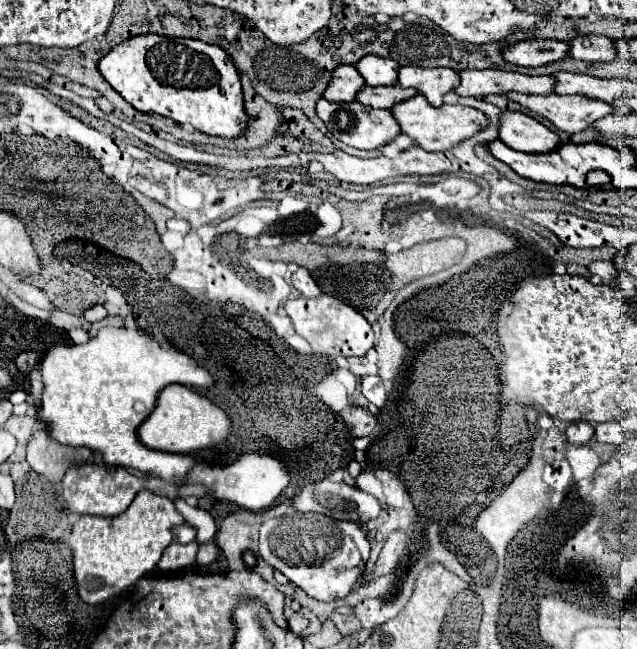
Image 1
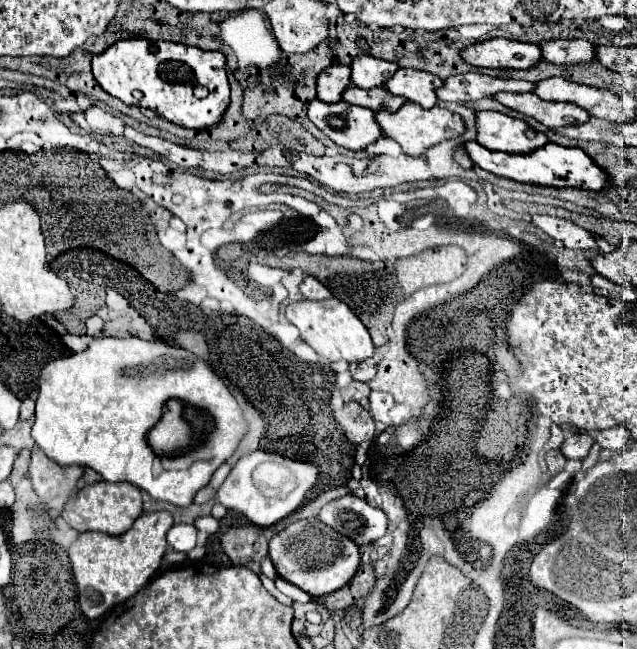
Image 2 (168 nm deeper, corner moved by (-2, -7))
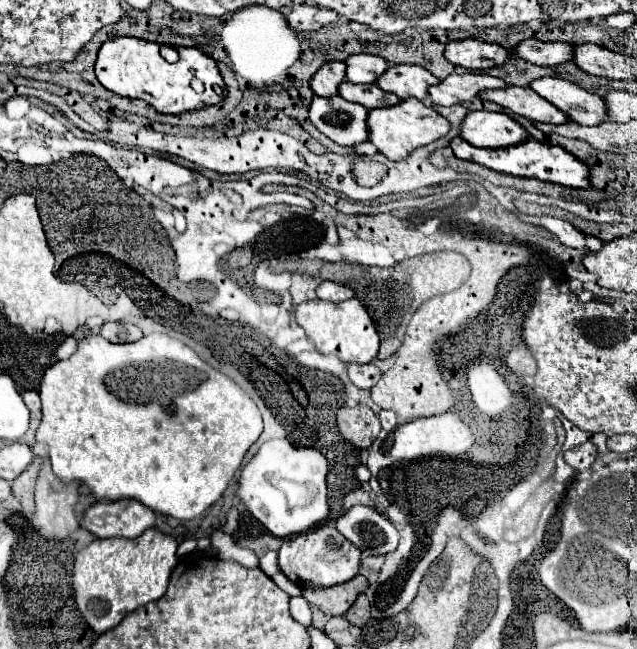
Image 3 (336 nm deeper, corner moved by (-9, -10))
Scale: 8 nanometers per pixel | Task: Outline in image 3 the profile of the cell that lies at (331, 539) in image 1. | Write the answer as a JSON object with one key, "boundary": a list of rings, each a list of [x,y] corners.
{"boundary":[[[323,523],[313,527],[311,531],[299,533],[287,539],[279,549],[279,567],[281,571],[301,589],[323,589],[347,583],[359,573],[361,567],[361,551],[353,547],[335,527],[333,523]]]}

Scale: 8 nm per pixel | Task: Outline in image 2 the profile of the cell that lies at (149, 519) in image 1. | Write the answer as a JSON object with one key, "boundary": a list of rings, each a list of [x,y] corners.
{"boundary":[[[168,512],[142,514],[134,526],[122,536],[110,536],[100,532],[82,532],[68,550],[74,582],[78,586],[78,604],[88,618],[98,618],[112,606],[132,598],[142,586],[146,586],[166,552],[166,532],[172,528],[172,516]]]}

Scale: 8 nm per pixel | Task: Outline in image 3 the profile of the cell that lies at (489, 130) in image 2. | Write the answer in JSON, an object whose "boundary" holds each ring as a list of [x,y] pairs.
{"boundary":[[[471,111],[461,125],[461,137],[475,147],[501,149],[525,143],[529,133],[507,113]]]}

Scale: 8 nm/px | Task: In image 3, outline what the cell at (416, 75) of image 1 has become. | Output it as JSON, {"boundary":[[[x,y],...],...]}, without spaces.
{"boundary":[[[393,65],[381,79],[377,79],[377,85],[383,91],[397,95],[401,101],[409,97],[423,101],[429,95],[429,87],[437,83],[439,79],[419,65]]]}

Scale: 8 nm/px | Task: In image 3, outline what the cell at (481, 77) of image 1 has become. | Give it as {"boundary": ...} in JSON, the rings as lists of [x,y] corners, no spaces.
{"boundary":[[[449,75],[439,85],[429,87],[429,101],[435,105],[455,105],[463,101],[473,101],[481,91],[487,89],[501,89],[507,87],[503,79],[491,75]]]}

